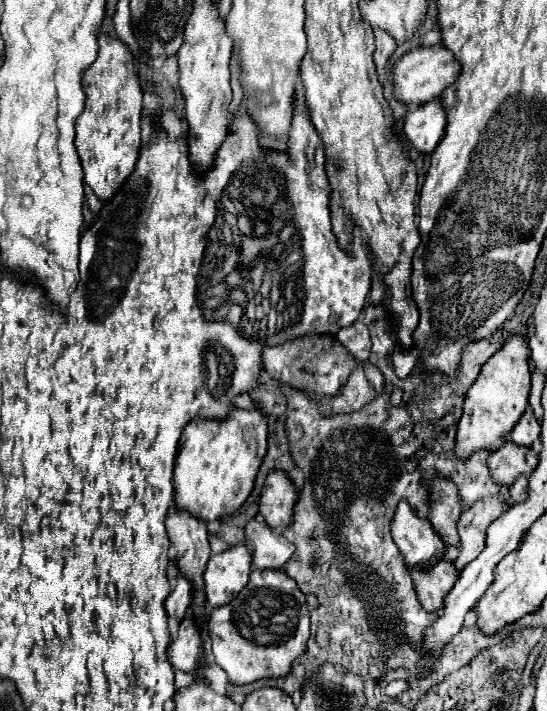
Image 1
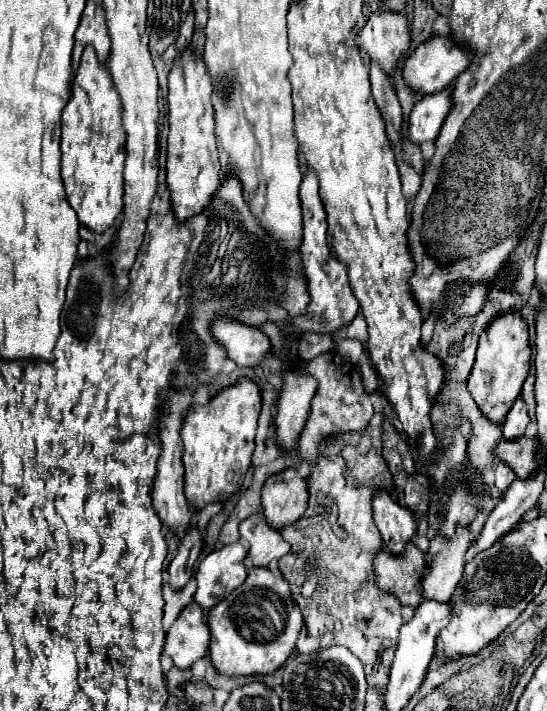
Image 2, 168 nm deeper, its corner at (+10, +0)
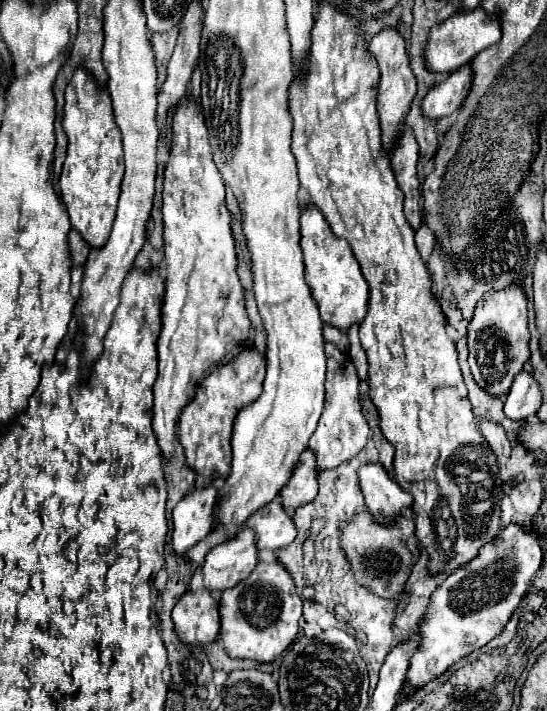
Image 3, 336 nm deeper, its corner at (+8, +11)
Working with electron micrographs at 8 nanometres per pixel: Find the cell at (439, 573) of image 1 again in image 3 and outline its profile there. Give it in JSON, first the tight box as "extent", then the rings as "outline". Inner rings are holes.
{"extent":[340,511,420,599],"outline":[[[366,511],[358,513],[350,521],[350,525],[342,525],[340,543],[342,543],[342,549],[346,549],[344,553],[350,559],[356,579],[380,597],[398,599],[406,585],[406,577],[410,577],[410,571],[420,557],[414,523],[406,517],[398,517],[392,525],[384,527],[384,525],[378,525],[376,521],[372,521],[370,513],[366,513]]]}

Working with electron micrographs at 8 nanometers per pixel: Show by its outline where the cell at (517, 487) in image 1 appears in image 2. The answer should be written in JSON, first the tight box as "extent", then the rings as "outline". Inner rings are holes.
{"extent":[494,462,516,492],"outline":[[[496,462],[494,474],[496,474],[496,488],[498,488],[500,492],[506,492],[506,488],[508,488],[508,486],[514,482],[514,478],[516,478],[516,474],[512,472],[512,468],[510,468],[508,464],[504,464],[504,462]]]}

